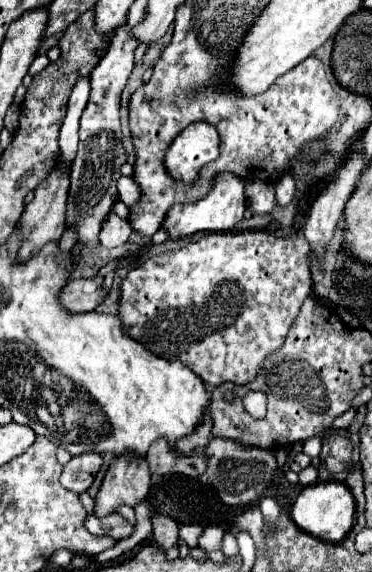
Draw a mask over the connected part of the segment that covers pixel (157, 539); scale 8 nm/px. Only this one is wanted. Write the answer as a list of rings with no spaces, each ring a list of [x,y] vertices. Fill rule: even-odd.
[[[155,514],[155,518],[153,518],[153,544],[163,546],[165,550],[171,548],[179,540],[179,528],[181,528],[181,524],[177,520],[163,516],[163,514]]]

